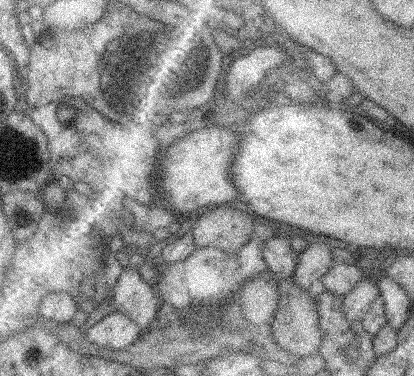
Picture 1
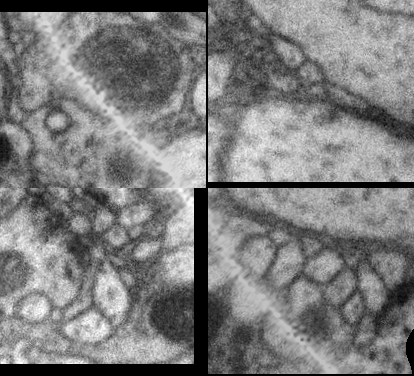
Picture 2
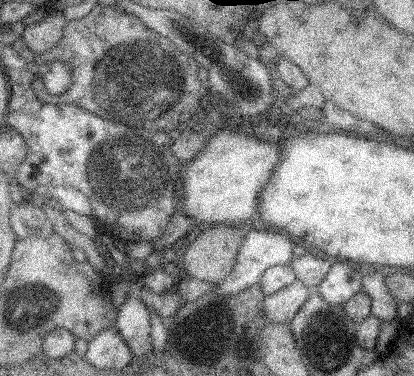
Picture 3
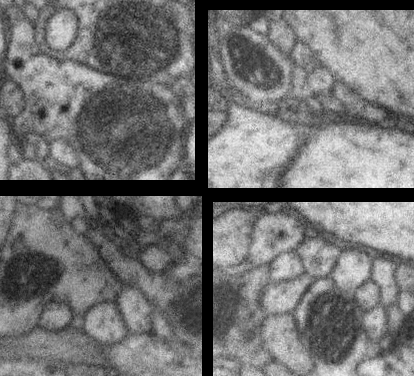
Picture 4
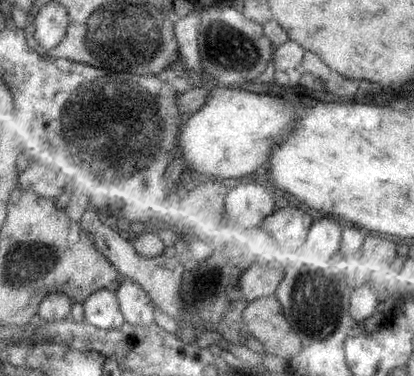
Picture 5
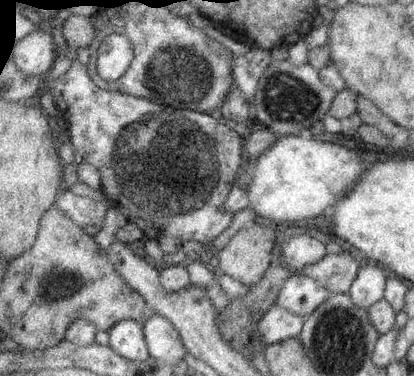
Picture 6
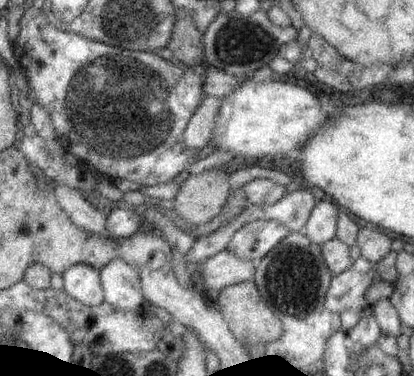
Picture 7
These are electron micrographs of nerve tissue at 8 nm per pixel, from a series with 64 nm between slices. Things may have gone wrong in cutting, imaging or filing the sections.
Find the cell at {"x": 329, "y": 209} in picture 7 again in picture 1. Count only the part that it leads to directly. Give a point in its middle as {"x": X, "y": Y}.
{"x": 343, "y": 278}

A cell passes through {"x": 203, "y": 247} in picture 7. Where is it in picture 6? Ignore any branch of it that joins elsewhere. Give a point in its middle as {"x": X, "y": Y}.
{"x": 337, "y": 271}

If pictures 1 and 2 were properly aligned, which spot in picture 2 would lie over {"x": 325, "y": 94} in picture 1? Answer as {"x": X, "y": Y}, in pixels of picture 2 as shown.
{"x": 299, "y": 83}

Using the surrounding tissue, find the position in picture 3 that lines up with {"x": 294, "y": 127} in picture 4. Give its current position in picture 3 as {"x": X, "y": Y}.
{"x": 284, "y": 146}

